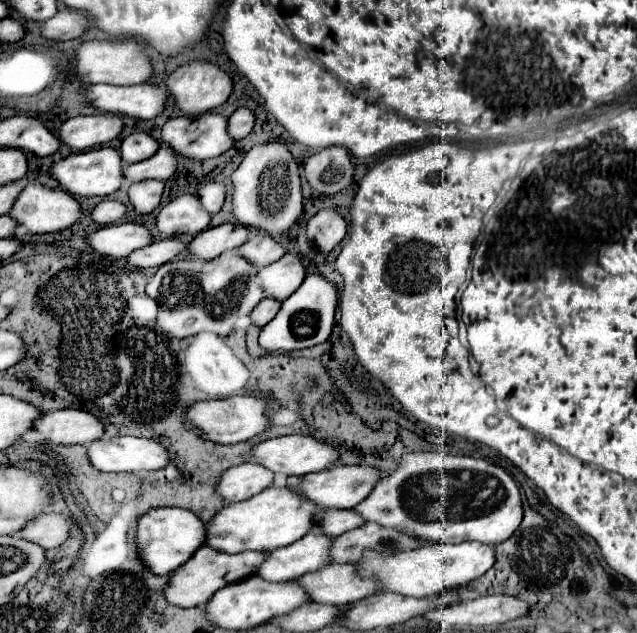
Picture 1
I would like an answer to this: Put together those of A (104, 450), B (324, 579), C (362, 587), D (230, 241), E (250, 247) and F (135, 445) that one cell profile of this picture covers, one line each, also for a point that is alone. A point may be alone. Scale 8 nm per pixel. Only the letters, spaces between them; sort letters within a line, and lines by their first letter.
A F
B C
D
E

